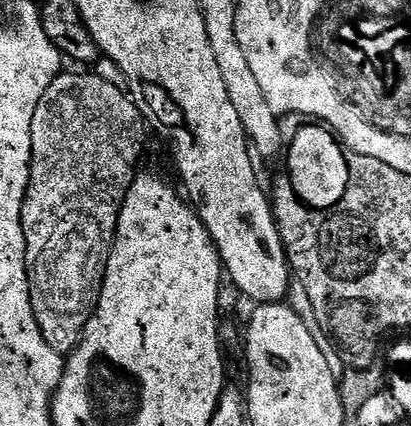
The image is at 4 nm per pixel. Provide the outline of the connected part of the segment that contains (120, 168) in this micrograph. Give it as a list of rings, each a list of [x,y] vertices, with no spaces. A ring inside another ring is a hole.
[[[67,70],[44,89],[32,117],[32,161],[30,184],[24,201],[26,271],[30,274],[30,300],[44,341],[63,357],[82,341],[86,322],[98,308],[106,276],[110,246],[118,232],[118,214],[130,186],[134,184],[148,120],[133,98],[102,75],[81,75]]]

